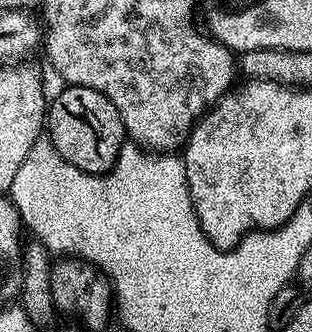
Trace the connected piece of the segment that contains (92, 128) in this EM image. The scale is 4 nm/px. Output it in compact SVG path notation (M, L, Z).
M65 85L63 89L53 102L51 99L47 107L47 137L60 157L68 161L68 165L82 168L82 172L104 174L112 169L118 160L120 149L126 145L122 116L118 108L114 108L114 104L110 104L102 92L94 92L94 88Z

